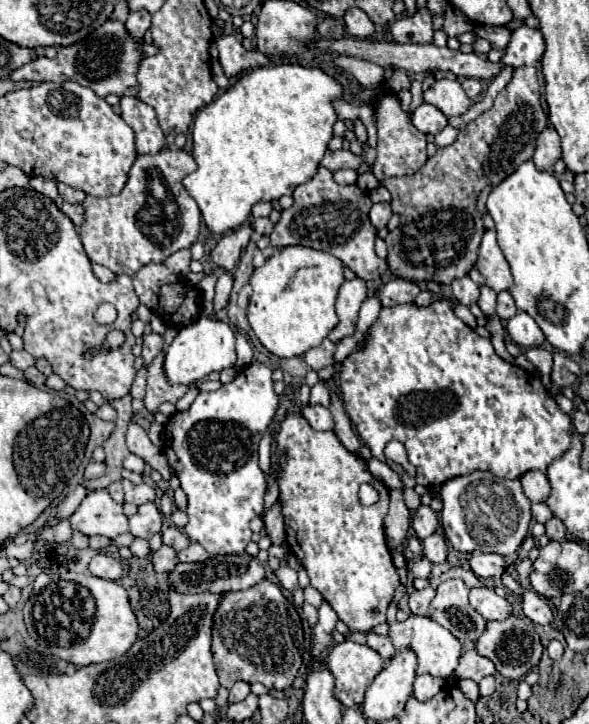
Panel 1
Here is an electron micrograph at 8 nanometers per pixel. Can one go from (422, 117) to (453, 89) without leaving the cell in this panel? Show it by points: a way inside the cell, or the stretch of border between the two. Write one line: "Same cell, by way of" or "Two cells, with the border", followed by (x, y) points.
Two cells, with the border (424, 103), (429, 103), (430, 105), (436, 106), (436, 109), (442, 111), (442, 113), (444, 113), (444, 115), (448, 118)

